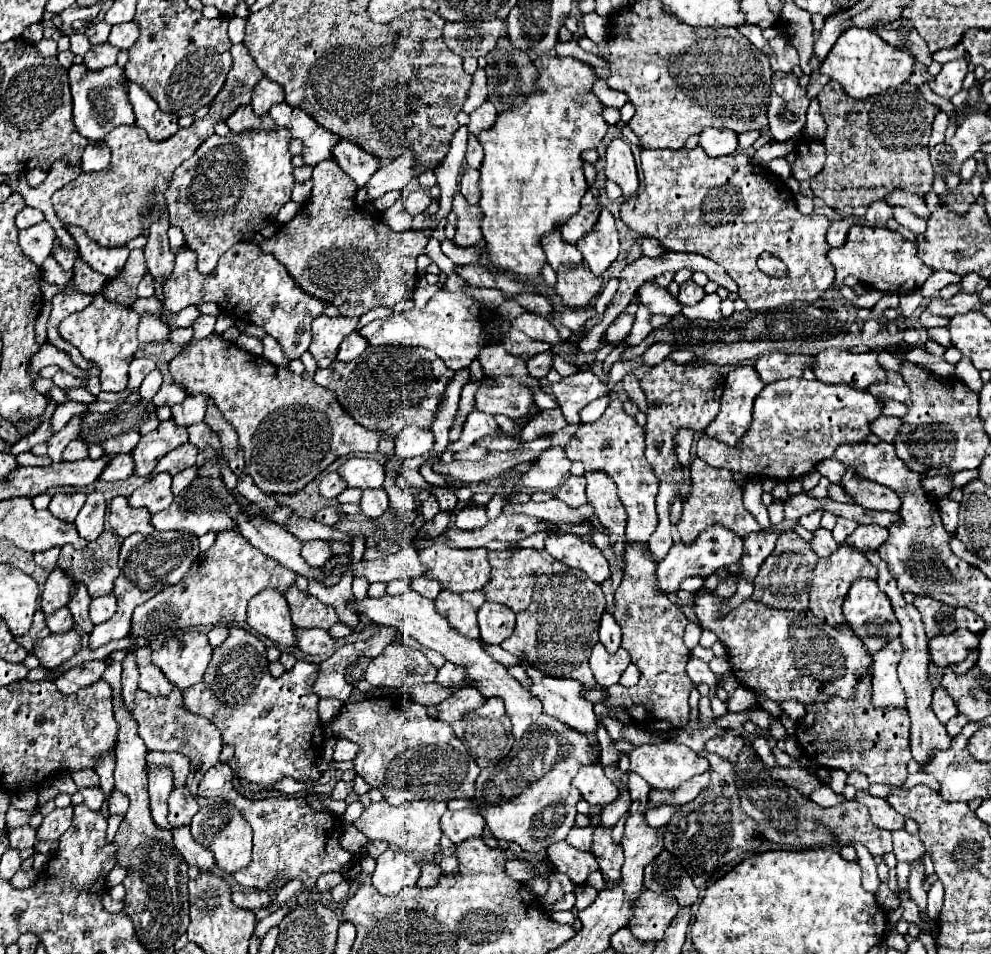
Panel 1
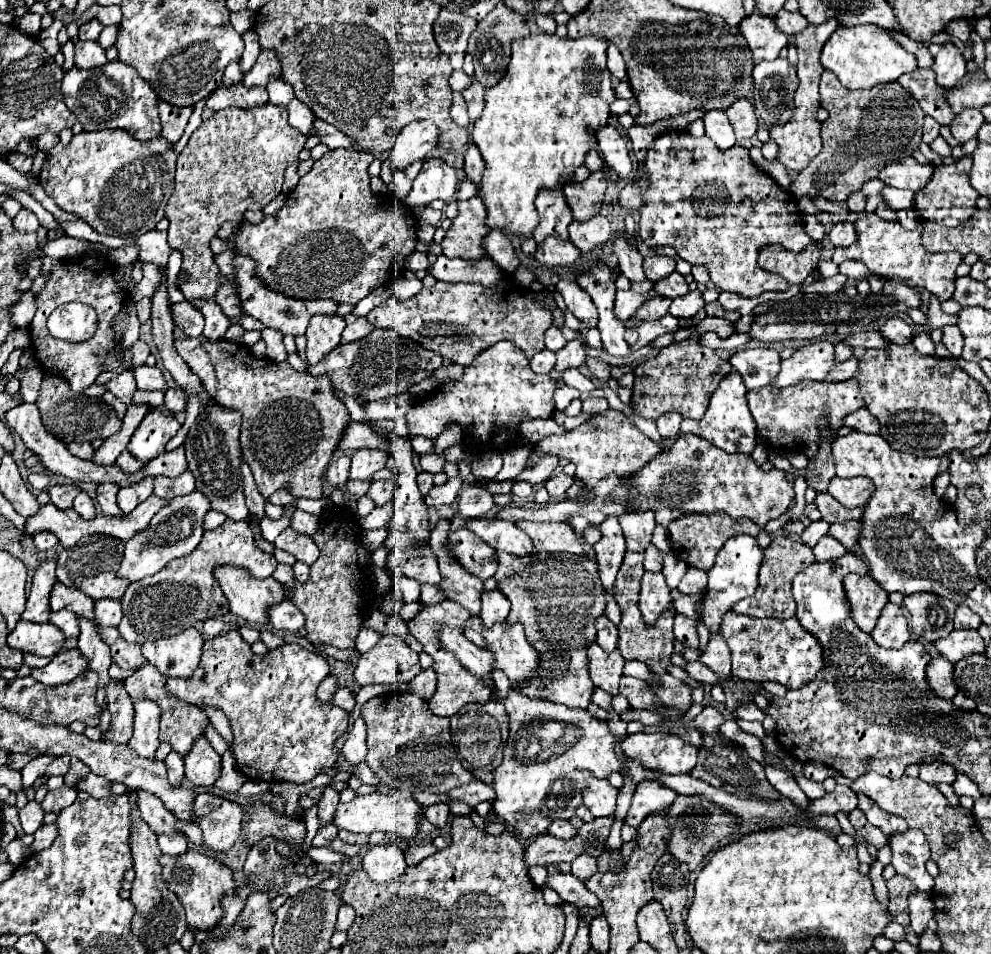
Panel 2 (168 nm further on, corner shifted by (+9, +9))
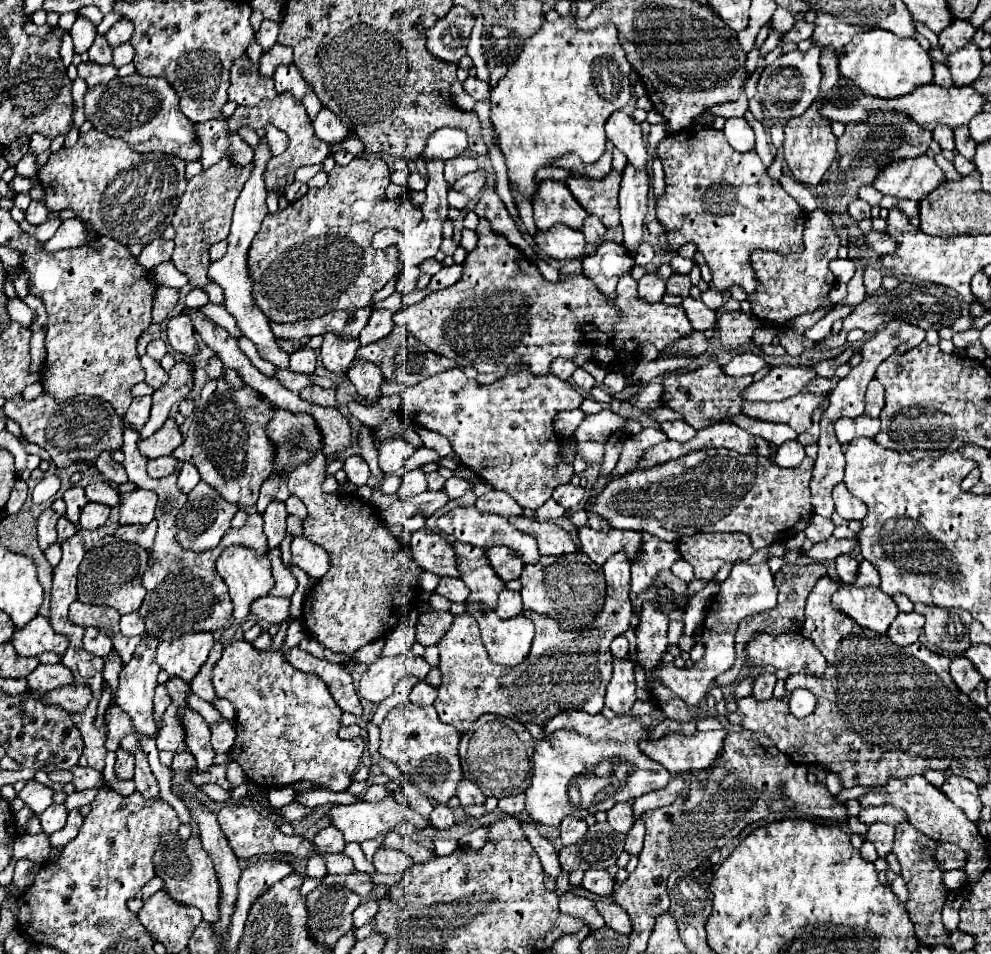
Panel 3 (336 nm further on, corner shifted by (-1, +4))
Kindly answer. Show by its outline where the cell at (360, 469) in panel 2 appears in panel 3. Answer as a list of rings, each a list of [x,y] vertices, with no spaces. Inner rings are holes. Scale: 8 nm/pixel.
[[[406,440],[384,442],[378,448],[378,466],[386,476],[396,474],[412,454],[414,454],[414,448]]]

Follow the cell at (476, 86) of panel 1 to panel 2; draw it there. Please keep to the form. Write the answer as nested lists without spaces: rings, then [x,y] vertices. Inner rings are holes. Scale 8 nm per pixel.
[[[462,69],[452,71],[452,75],[450,75],[450,87],[452,87],[452,91],[460,91],[462,93],[470,83],[472,83],[472,77],[468,77]]]

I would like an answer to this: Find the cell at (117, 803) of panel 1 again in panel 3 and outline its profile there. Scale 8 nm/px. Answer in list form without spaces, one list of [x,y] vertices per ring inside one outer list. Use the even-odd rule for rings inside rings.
[[[74,766],[74,780],[72,784],[76,786],[76,790],[100,790],[104,788],[104,780],[102,780],[102,772],[92,770],[92,768],[82,768],[82,766]]]

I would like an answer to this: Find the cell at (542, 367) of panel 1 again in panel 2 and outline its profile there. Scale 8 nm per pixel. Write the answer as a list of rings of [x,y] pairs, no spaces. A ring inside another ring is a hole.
[[[542,349],[540,353],[536,353],[530,361],[530,367],[536,373],[550,373],[554,369],[554,365],[556,365],[556,355],[554,355],[554,351],[548,351],[548,349]]]

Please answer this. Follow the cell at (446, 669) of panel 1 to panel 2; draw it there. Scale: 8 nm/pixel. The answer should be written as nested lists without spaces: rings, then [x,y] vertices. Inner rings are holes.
[[[424,669],[416,679],[408,683],[408,693],[420,695],[422,699],[430,699],[436,691],[436,673],[434,669]]]

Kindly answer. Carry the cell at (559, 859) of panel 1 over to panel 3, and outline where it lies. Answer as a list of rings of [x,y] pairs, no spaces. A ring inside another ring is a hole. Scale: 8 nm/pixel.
[[[588,870],[584,874],[582,886],[598,896],[608,896],[612,892],[614,878],[608,874],[608,870]]]

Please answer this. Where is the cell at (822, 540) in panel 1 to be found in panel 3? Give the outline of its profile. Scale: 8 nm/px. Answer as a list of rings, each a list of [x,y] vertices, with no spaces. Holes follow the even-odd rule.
[[[842,554],[834,560],[834,564],[836,564],[836,572],[838,572],[840,580],[846,584],[852,584],[856,578],[856,572],[858,572],[858,560],[854,560],[848,554]]]

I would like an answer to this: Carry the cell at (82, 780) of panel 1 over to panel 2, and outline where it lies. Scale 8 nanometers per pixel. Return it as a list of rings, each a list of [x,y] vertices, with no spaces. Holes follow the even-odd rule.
[[[62,755],[62,757],[56,757],[48,767],[46,767],[46,775],[52,777],[52,775],[66,775],[70,767],[70,757],[68,755]]]

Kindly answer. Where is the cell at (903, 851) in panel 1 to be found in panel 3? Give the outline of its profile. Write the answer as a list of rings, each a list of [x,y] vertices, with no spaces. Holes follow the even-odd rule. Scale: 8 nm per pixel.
[[[938,842],[936,854],[934,854],[938,866],[942,868],[942,872],[946,870],[958,870],[962,868],[964,860],[966,860],[966,852],[962,852],[956,844],[948,844],[948,842]]]

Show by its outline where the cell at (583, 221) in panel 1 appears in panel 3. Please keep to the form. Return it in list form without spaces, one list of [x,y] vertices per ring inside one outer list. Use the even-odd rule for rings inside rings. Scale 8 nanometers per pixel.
[[[610,172],[602,180],[592,180],[580,174],[568,178],[570,192],[578,200],[578,204],[592,216],[598,216],[606,228],[616,226],[620,222],[618,216],[618,188],[620,188],[620,174]]]

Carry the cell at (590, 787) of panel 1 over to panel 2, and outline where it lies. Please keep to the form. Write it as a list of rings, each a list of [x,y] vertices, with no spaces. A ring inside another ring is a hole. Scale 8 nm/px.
[[[586,771],[586,781],[588,789],[582,793],[584,795],[584,805],[592,811],[594,817],[604,817],[612,815],[616,809],[616,797],[618,789],[614,789],[608,781],[596,779],[592,773]]]

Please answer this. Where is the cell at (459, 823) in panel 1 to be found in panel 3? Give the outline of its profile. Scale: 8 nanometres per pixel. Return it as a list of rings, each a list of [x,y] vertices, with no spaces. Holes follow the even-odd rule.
[[[434,806],[432,814],[430,814],[430,820],[432,820],[432,826],[438,828],[438,830],[446,830],[446,828],[452,828],[454,826],[454,814],[448,806]]]

